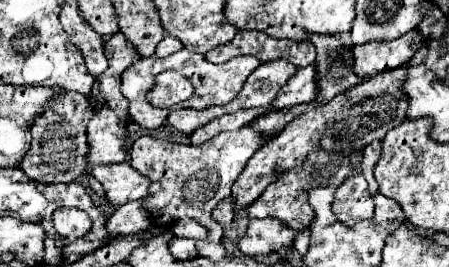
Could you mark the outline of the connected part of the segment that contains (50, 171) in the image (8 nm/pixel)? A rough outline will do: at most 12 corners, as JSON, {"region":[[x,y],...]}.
{"region":[[66,92],[32,126],[18,168],[62,182],[62,148],[88,148],[90,98]]}

